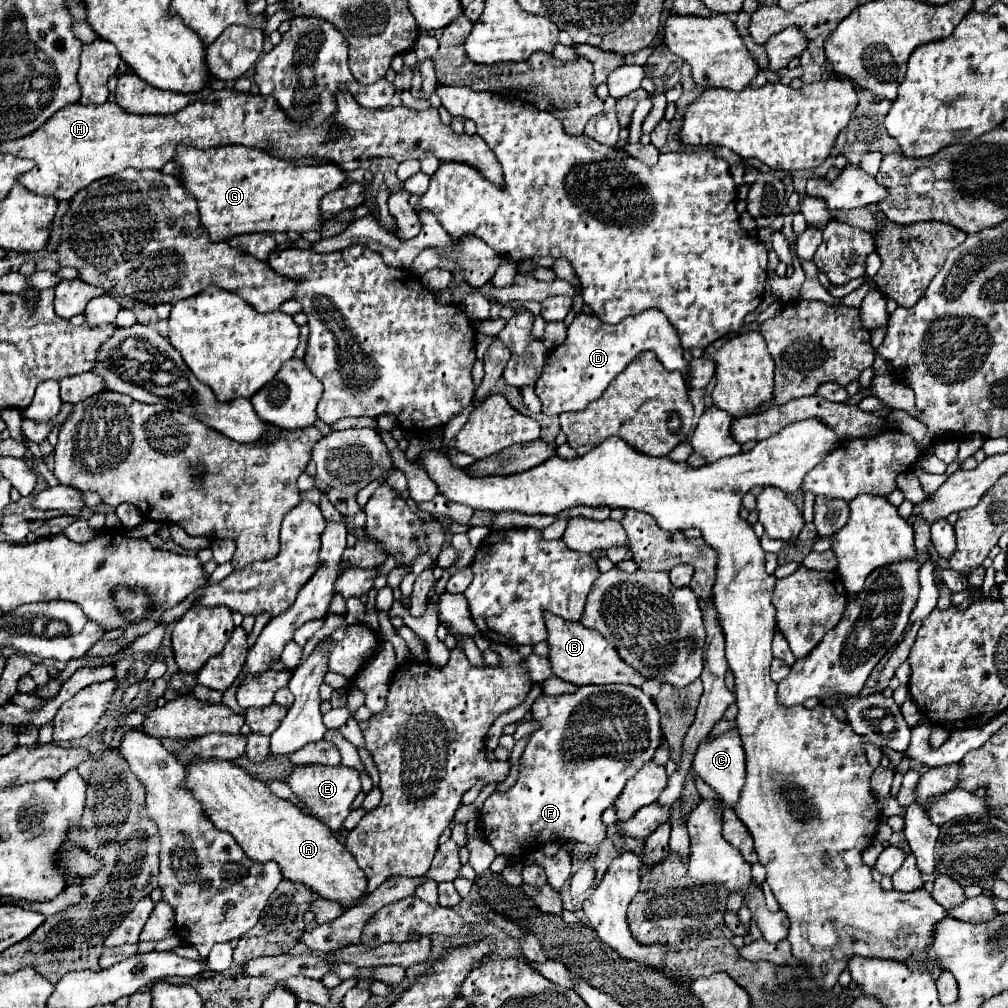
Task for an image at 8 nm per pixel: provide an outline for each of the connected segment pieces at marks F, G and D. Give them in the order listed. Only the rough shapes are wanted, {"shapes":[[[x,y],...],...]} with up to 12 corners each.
{"shapes":[[[635,686],[541,694],[481,822],[509,858],[599,844],[661,744]],[[183,144],[175,160],[213,242],[319,232],[337,164]],[[659,310],[615,326],[579,314],[535,394],[543,414],[581,412],[641,352],[687,380]]]}

